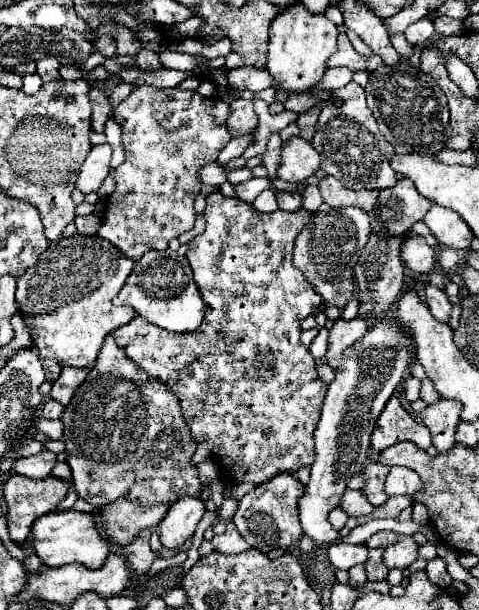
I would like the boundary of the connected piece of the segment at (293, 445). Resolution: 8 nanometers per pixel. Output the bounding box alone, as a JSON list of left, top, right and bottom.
[114,192,328,484]

